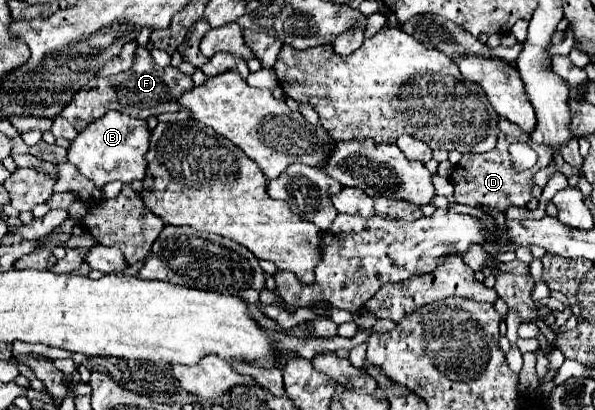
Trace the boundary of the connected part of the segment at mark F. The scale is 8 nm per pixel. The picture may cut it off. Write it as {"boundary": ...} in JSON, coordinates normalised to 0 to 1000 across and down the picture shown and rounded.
{"boundary":[[[232,115],[225,134],[225,159],[198,183],[188,188],[158,188],[145,212],[138,212],[128,227],[128,241],[108,266],[108,290],[114,290],[131,320],[148,310],[155,290],[165,290],[178,271],[192,266],[208,280],[229,285],[229,290],[245,290],[252,280],[272,280],[272,276],[289,276],[303,271],[299,237],[323,212],[323,188],[306,178],[296,163],[269,163],[249,129],[245,115]]]}

